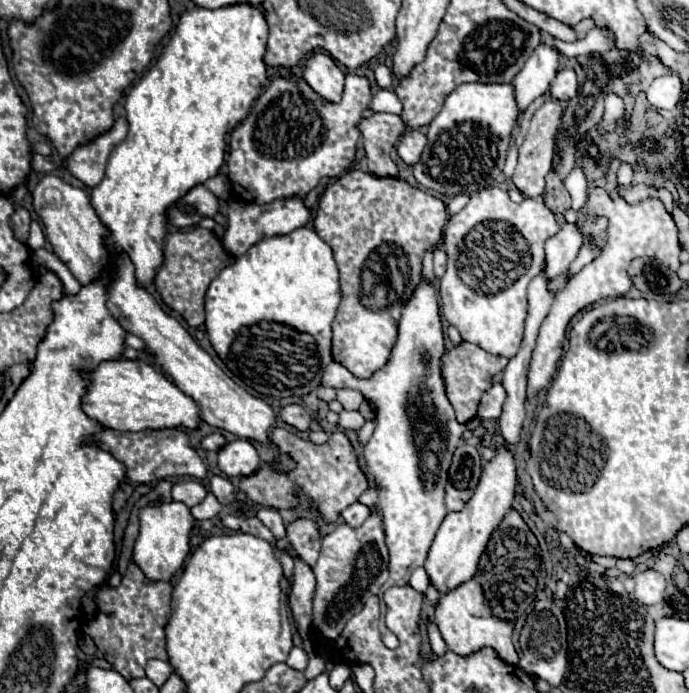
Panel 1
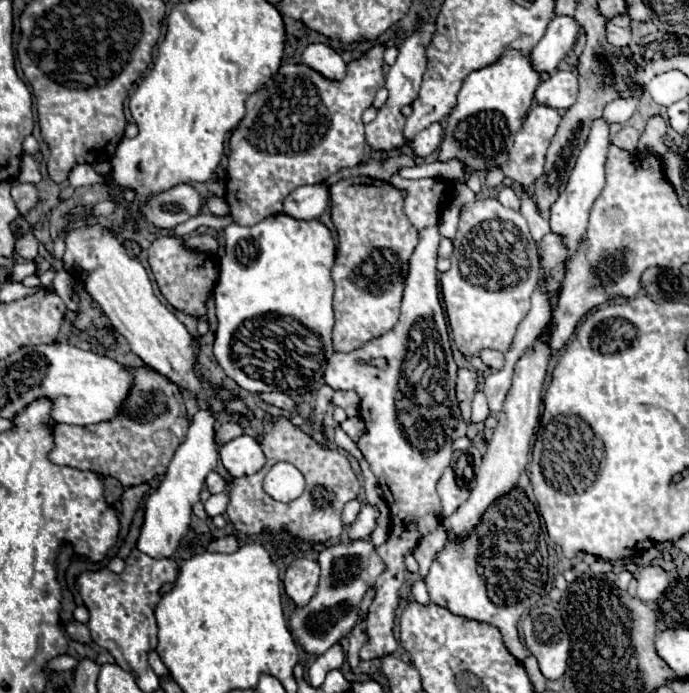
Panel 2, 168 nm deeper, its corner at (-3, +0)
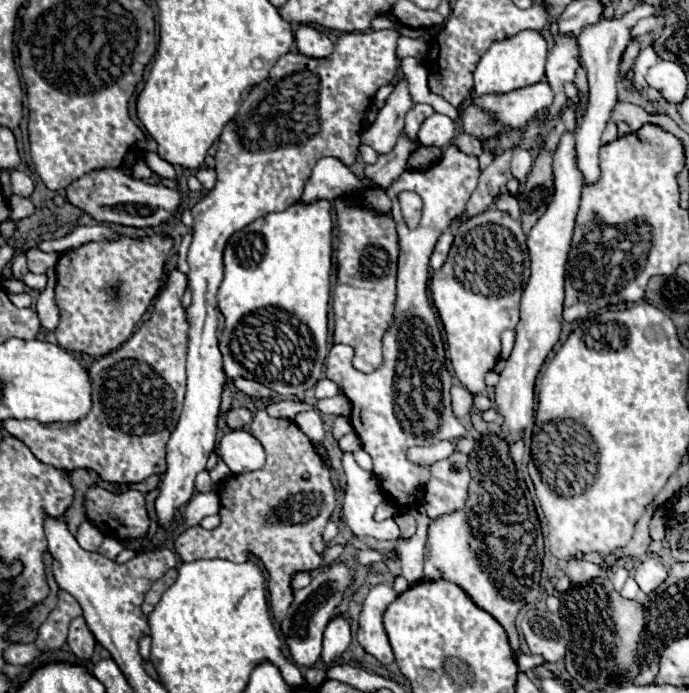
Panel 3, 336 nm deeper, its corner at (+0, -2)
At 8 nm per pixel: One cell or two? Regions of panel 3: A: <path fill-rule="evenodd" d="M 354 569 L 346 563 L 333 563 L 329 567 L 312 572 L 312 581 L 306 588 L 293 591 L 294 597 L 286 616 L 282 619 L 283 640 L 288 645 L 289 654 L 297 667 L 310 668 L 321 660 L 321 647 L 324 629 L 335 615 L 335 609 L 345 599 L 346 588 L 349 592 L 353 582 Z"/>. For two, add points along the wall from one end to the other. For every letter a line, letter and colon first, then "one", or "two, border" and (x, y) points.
A: one

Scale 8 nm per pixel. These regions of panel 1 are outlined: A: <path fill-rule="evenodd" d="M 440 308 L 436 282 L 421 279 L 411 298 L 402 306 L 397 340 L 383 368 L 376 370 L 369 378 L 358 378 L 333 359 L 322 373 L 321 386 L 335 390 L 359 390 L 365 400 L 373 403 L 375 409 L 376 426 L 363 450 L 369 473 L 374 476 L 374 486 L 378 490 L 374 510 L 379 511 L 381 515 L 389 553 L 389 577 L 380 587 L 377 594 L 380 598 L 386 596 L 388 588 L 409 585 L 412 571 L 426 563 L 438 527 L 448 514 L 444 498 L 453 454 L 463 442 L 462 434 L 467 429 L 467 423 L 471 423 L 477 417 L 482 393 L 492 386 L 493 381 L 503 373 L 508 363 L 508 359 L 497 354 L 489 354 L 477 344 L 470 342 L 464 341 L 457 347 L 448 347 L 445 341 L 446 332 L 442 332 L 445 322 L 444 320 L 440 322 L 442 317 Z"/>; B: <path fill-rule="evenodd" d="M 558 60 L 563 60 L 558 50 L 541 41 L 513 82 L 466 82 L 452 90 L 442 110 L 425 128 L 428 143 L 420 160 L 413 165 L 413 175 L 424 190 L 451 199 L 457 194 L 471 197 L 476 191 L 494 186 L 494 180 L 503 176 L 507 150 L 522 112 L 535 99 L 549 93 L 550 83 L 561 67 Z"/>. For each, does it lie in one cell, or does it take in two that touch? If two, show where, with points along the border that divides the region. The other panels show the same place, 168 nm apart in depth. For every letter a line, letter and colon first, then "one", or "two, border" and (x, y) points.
A: two, border (448, 347), (441, 358), (441, 375), (445, 394), (453, 407), (455, 417), (466, 424)
B: two, border (511, 83), (515, 92), (516, 105), (522, 111)

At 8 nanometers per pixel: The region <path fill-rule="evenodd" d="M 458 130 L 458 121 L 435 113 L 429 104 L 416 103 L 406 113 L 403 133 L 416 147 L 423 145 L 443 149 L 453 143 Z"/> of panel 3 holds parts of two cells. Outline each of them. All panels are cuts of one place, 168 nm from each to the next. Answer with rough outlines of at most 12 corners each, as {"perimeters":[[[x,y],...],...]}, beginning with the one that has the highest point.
{"perimeters":[[[426,103],[406,113],[403,133],[416,147],[422,123],[434,113]],[[436,112],[422,123],[418,141],[443,149],[458,121]]]}

